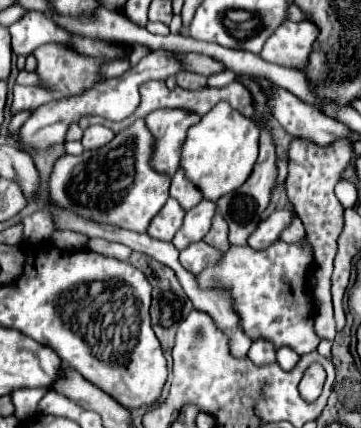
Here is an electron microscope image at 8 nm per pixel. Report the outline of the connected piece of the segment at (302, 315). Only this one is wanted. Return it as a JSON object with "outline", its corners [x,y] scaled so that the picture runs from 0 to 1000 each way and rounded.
{"outline":[[[842,554],[842,568],[787,568],[781,558],[737,577],[731,586],[704,586],[687,572],[643,572],[587,624],[565,624],[560,638],[543,643],[543,657],[560,675],[615,675],[637,689],[643,722],[659,731],[670,773],[698,792],[737,792],[770,811],[803,811],[825,829],[848,829],[875,820],[886,792],[870,778],[870,717],[864,717],[864,685],[853,675],[853,647],[870,624],[870,582]]]}

